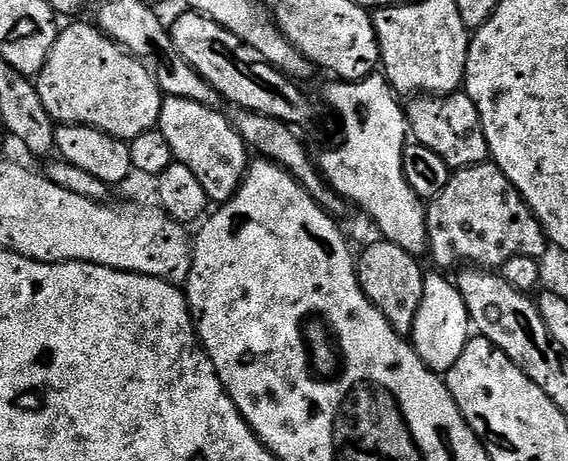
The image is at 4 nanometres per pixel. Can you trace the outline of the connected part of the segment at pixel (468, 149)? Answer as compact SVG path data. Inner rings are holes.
M465 91L443 93L441 95L418 95L411 105L405 106L409 132L417 144L436 151L440 159L449 165L451 170L467 169L469 165L483 164L490 157L488 139L476 111L476 103Z

